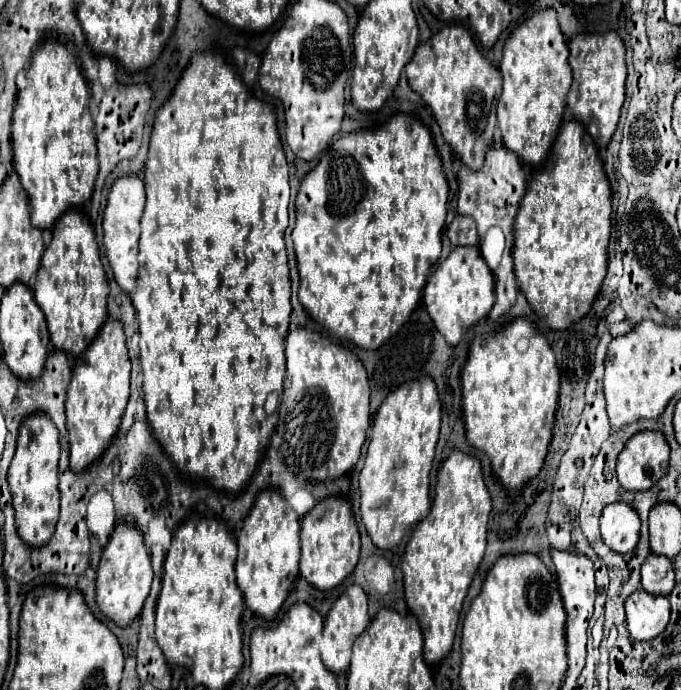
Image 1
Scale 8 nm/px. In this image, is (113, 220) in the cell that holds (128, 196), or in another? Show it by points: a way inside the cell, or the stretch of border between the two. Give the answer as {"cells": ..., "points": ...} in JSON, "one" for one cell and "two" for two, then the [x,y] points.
{"cells":"one","points":[[128,208]]}

